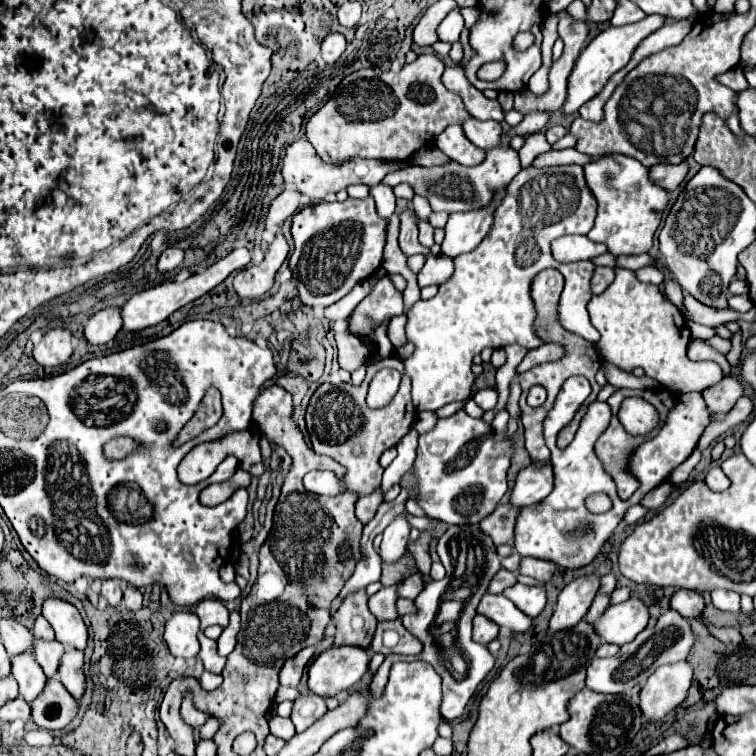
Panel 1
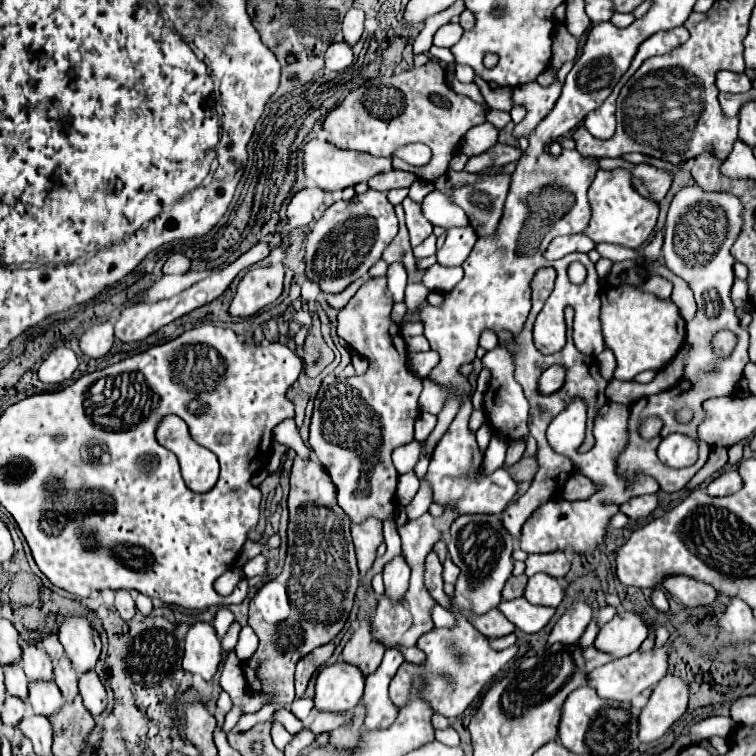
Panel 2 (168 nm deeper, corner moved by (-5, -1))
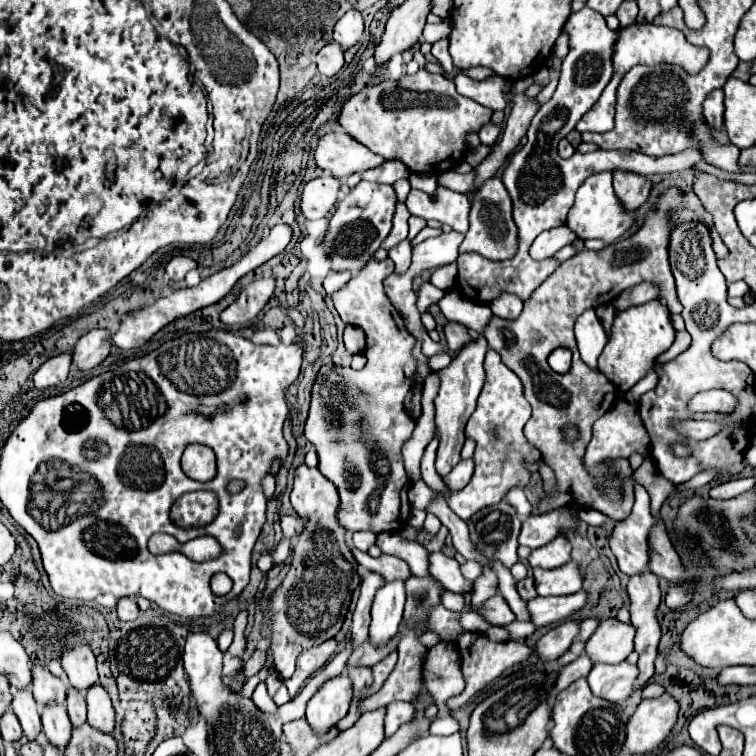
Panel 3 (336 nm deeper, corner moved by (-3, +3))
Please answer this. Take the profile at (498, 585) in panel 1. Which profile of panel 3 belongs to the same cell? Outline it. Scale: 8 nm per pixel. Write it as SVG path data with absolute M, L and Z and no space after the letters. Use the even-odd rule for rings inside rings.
M528 576L528 578L520 580L520 582L518 582L518 592L520 592L520 596L522 596L524 600L532 600L532 598L536 598L538 594L536 594L536 590L534 590L534 578Z

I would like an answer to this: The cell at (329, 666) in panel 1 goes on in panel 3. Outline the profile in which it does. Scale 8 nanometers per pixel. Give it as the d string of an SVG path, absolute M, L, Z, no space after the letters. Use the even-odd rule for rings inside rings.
M346 674L328 680L308 702L306 722L314 734L326 734L330 728L342 720L350 708L352 682Z

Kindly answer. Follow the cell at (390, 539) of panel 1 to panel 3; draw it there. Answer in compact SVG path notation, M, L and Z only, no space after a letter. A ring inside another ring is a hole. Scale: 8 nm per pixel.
M402 580L388 582L384 588L376 592L376 598L372 604L370 634L368 634L368 640L372 646L384 646L388 640L396 636L402 620L404 602L406 602L406 594L404 594Z

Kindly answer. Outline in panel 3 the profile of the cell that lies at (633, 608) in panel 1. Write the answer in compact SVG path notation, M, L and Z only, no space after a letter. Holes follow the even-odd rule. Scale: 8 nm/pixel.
M616 618L602 620L586 642L586 654L594 664L620 664L634 650L634 634L634 626L622 624Z

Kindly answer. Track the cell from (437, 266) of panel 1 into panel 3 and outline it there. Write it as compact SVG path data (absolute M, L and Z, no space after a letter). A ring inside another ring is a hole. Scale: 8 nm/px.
M456 262L452 264L446 264L442 268L436 268L430 282L436 286L436 288L442 288L442 290L456 290L458 288L458 282L456 282L456 274L458 274L458 268L456 268Z

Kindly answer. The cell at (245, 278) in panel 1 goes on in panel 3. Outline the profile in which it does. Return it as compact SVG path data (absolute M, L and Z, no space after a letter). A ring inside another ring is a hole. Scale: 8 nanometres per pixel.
M272 276L270 278L258 278L250 286L246 286L240 292L238 300L234 304L230 304L220 314L220 320L228 326L254 320L262 312L262 308L268 304L272 294L274 294L274 278Z

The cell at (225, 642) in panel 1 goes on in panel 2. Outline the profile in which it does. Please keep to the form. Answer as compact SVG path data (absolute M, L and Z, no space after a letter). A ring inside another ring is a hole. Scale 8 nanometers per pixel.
M244 626L244 628L240 630L238 644L236 644L236 648L234 648L234 650L236 650L236 656L240 658L240 662L248 660L248 658L254 654L256 646L258 646L258 638L256 638L254 630L252 630L250 626Z

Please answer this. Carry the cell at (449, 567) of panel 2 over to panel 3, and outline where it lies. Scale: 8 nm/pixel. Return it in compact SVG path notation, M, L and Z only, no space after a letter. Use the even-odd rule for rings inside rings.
M468 560L460 570L462 570L464 578L466 578L466 580L470 580L470 582L474 582L474 580L482 574L482 566L480 566L478 562L472 562L472 560Z

